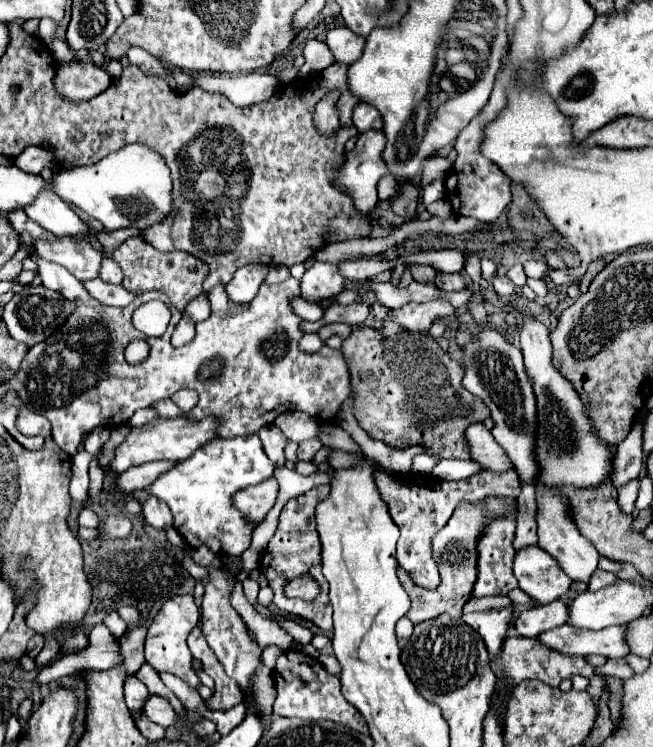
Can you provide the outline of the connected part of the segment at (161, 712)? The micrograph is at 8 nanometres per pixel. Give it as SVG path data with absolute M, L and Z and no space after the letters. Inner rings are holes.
M148 696L144 704L144 714L154 722L160 724L164 728L173 726L178 722L176 712L172 710L172 706L168 704L168 700L160 698L160 696Z

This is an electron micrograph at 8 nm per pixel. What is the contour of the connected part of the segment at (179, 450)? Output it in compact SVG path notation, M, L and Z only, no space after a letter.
M156 418L152 424L132 428L124 442L114 450L114 458L110 462L112 472L126 472L132 466L140 466L154 460L186 460L192 456L200 444L206 444L208 440L216 438L216 420L204 418L202 422L188 422L186 418Z

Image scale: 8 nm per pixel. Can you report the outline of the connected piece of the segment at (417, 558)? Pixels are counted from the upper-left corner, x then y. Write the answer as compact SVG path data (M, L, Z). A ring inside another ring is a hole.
M510 468L506 472L492 472L482 470L470 478L458 480L458 482L446 482L432 474L404 474L404 476L392 476L388 472L378 472L376 476L380 484L380 492L390 504L392 518L396 526L400 528L400 540L398 540L398 564L420 584L422 588L436 588L440 582L436 562L432 560L432 548L430 540L432 536L444 528L444 524L450 520L454 508L460 506L462 500L484 500L488 496L512 496L516 498L520 494L520 482L518 474Z

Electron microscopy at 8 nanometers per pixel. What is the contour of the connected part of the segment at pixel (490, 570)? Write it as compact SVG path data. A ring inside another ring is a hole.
M496 518L488 522L484 536L478 542L482 572L473 588L474 597L506 596L510 590L518 588L512 574L514 534L516 522L512 518Z

